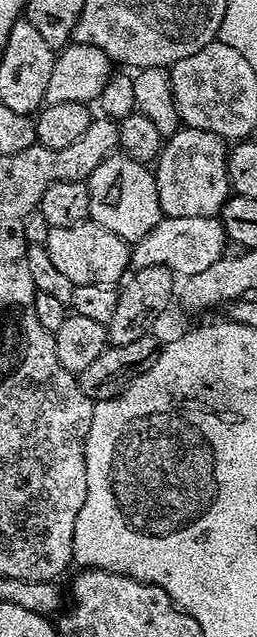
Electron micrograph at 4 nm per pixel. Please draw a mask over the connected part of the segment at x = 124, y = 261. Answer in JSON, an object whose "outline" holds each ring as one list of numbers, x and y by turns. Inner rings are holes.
{"outline":[[89,219,76,223,76,227,50,228,45,246,53,265,72,279,74,286,84,283,117,286,132,265,131,246,120,235,112,235,108,227,100,227]]}

